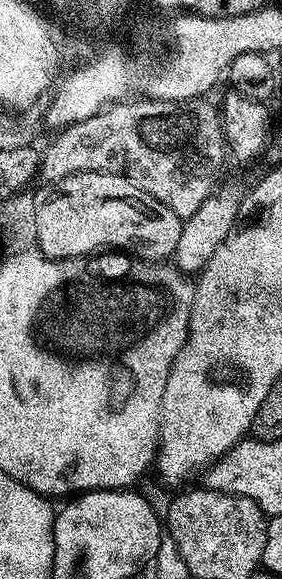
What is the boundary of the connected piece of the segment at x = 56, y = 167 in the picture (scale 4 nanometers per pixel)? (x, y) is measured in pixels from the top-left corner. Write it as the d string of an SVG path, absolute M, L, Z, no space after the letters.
M208 98L188 99L185 103L155 103L152 99L143 99L140 101L122 101L112 104L100 111L97 115L87 117L87 121L79 121L73 123L69 127L60 128L56 132L57 135L53 139L53 144L49 148L44 149L40 156L40 174L45 177L71 177L79 173L111 173L112 175L122 175L125 179L130 179L135 186L143 189L143 193L147 193L151 197L155 197L155 201L159 201L163 205L167 205L167 209L171 209L181 220L189 219L195 209L199 209L199 205L203 205L203 201L207 201L207 197L219 186L219 180L222 178L221 170L225 167L225 159L227 160L227 148L225 145L225 134L221 128L221 116L218 108L209 104Z

